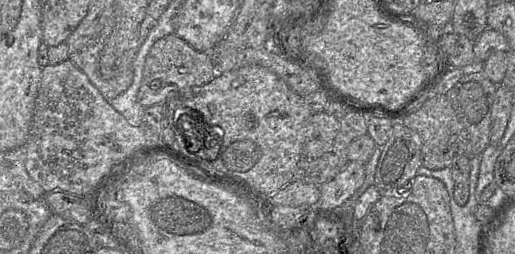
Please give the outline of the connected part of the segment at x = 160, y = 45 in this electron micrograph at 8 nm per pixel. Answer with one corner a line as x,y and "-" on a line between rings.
175,33
170,34
157,40
146,57
138,101
144,108
164,104
170,96
199,88
216,76
209,52
197,51

